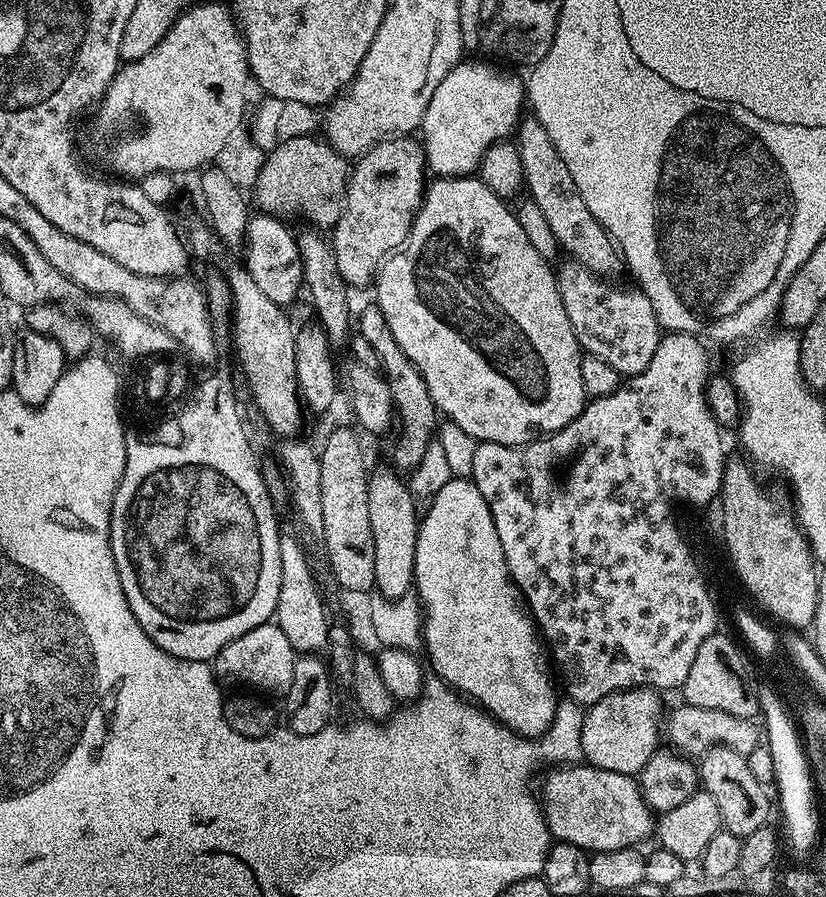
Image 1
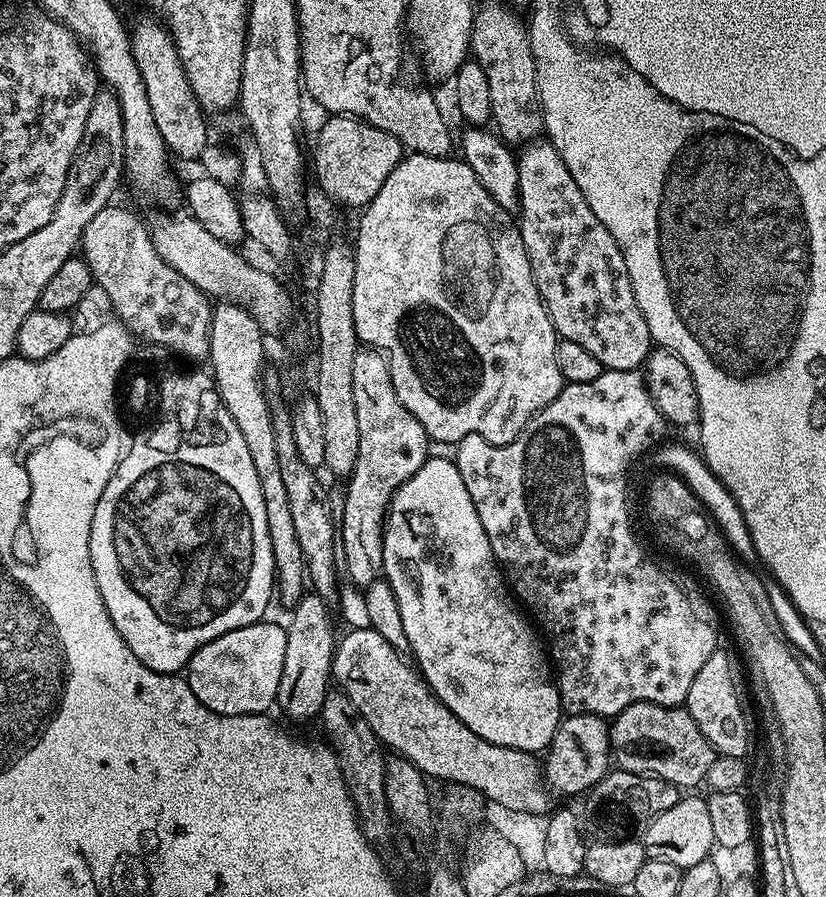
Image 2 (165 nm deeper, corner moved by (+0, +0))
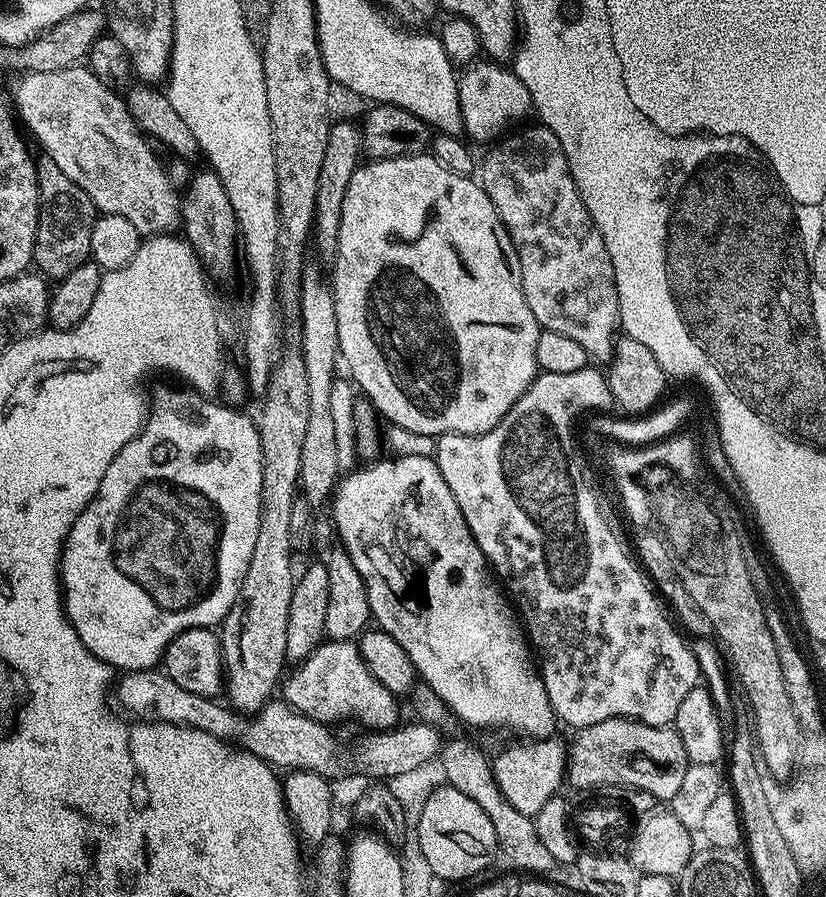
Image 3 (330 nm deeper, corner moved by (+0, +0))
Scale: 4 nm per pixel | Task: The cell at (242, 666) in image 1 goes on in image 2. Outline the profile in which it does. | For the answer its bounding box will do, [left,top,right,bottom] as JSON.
[186,622,287,716]

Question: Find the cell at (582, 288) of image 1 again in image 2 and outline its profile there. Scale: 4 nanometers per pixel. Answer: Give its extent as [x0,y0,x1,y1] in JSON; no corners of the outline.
[516,138,654,371]

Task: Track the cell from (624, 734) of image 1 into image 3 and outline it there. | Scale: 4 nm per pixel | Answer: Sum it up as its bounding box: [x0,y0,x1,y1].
[492,738,568,818]

